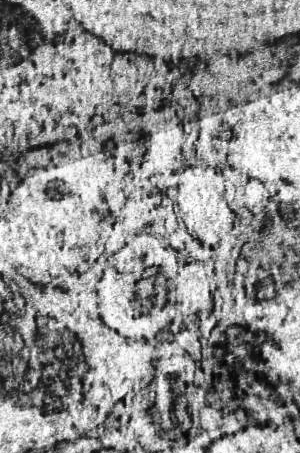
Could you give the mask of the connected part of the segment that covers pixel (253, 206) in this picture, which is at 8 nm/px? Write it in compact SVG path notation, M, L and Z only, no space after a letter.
M250 181L250 183L246 185L244 203L246 203L246 207L248 207L252 213L262 213L262 211L266 209L268 199L270 199L270 195L268 195L268 191L264 189L262 183Z

